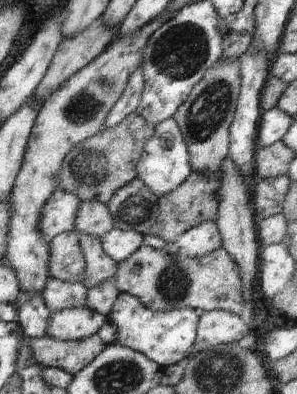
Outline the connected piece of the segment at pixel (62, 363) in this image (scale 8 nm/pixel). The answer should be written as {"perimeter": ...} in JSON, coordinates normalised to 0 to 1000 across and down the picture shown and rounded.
{"perimeter":[[[333,850],[293,855],[276,865],[185,863],[168,853],[91,860],[111,906],[145,934],[195,934],[239,954],[269,947],[313,919],[357,873]]]}

